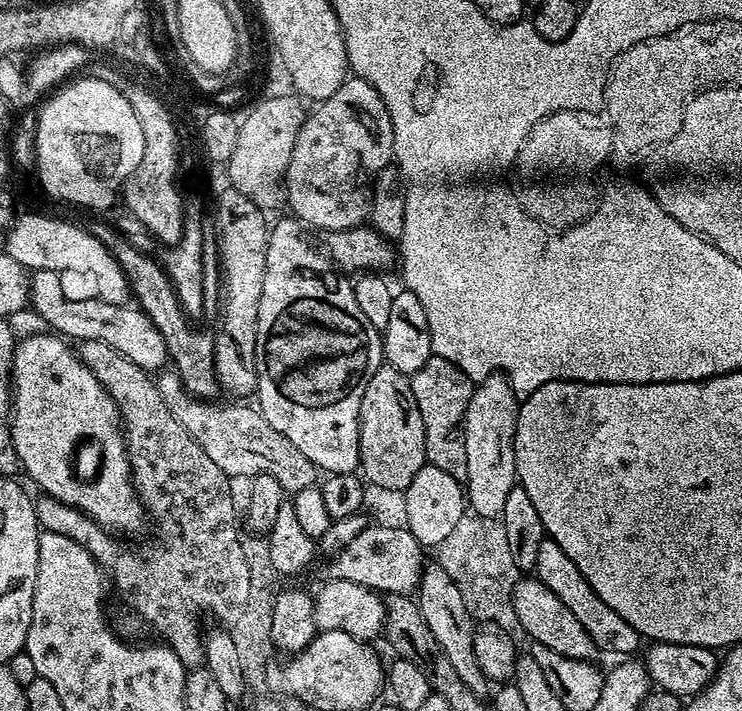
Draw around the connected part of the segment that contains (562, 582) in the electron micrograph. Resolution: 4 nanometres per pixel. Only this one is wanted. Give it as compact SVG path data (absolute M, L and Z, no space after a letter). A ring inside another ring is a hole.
M546 538L538 546L534 576L551 590L554 598L558 598L558 602L562 602L562 606L566 610L570 610L570 614L574 614L574 618L578 618L578 622L582 622L586 634L590 634L590 638L596 643L597 649L601 653L617 652L617 657L628 658L635 653L632 651L642 643L642 637L636 628L630 626L630 622L626 622L626 618L622 618L622 614L618 614L613 608L606 606L606 602L602 602L602 598L598 598L598 594L590 586L590 582L586 582L586 578L582 578L582 570L578 570L578 566L574 566L574 558L570 558L570 554L566 554L566 550L562 550L562 546L558 546L558 542Z

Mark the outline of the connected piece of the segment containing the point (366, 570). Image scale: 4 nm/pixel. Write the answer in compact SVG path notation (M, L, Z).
M366 526L354 542L350 542L331 561L331 575L337 580L358 582L377 594L412 596L419 589L420 575L426 567L425 549L410 534L407 527L390 529L387 526Z

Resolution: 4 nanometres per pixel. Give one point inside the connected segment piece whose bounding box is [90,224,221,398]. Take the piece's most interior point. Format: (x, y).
(190, 350)

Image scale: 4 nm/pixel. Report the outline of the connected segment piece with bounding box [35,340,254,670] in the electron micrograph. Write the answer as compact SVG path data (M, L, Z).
M82 340L78 344L80 361L89 368L102 382L104 389L120 411L120 423L124 433L124 444L128 448L128 461L132 467L132 485L140 495L147 515L156 523L156 540L144 544L141 548L131 548L123 544L107 528L100 527L84 512L56 500L52 496L41 495L35 501L36 522L45 532L66 534L82 545L104 569L107 579L116 587L120 600L136 612L136 616L148 628L153 628L161 636L163 643L185 666L185 669L201 667L204 664L204 636L200 632L199 616L213 616L221 620L221 625L231 626L249 611L248 603L252 600L250 566L243 553L242 533L236 525L238 511L230 494L230 480L214 464L213 459L203 452L202 446L195 441L167 409L162 394L156 388L156 381L144 372L130 358L118 354L114 346L106 346L101 340Z

